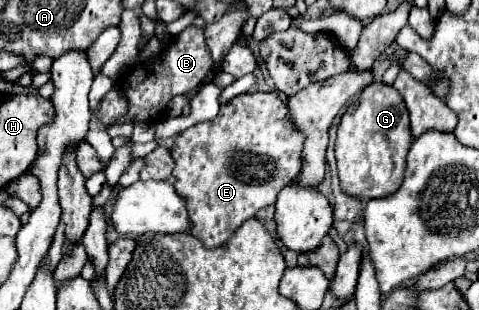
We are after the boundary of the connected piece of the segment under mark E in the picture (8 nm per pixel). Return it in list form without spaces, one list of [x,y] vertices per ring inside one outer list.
[[[248,92],[222,106],[214,120],[194,124],[176,136],[172,146],[172,158],[176,164],[172,172],[176,176],[174,190],[184,198],[184,202],[188,202],[192,236],[200,238],[204,246],[216,248],[224,244],[244,220],[252,218],[260,208],[274,204],[278,192],[300,172],[304,134],[292,128],[286,114],[286,104],[276,96],[276,92]]]

